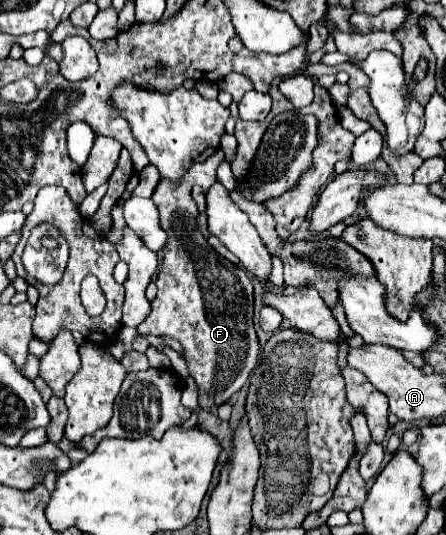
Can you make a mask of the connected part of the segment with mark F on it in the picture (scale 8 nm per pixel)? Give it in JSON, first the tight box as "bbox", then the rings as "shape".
{"bbox":[139,150,259,410],"shape":[[[217,150],[213,156],[207,158],[203,164],[193,164],[189,172],[181,178],[181,182],[173,184],[171,180],[161,180],[159,186],[153,192],[153,202],[161,214],[161,228],[167,232],[167,242],[161,250],[161,264],[157,270],[157,296],[151,300],[151,314],[145,318],[145,324],[139,326],[139,334],[167,334],[181,342],[183,346],[183,358],[187,360],[187,368],[191,378],[197,384],[199,390],[199,408],[211,410],[213,406],[225,404],[235,392],[243,388],[247,382],[251,370],[257,364],[259,354],[259,342],[255,336],[253,326],[253,284],[247,276],[247,272],[241,266],[231,264],[229,260],[221,258],[205,240],[205,236],[197,230],[197,206],[191,198],[191,188],[195,184],[199,186],[211,186],[217,178],[217,166],[223,162],[223,152]]]}

